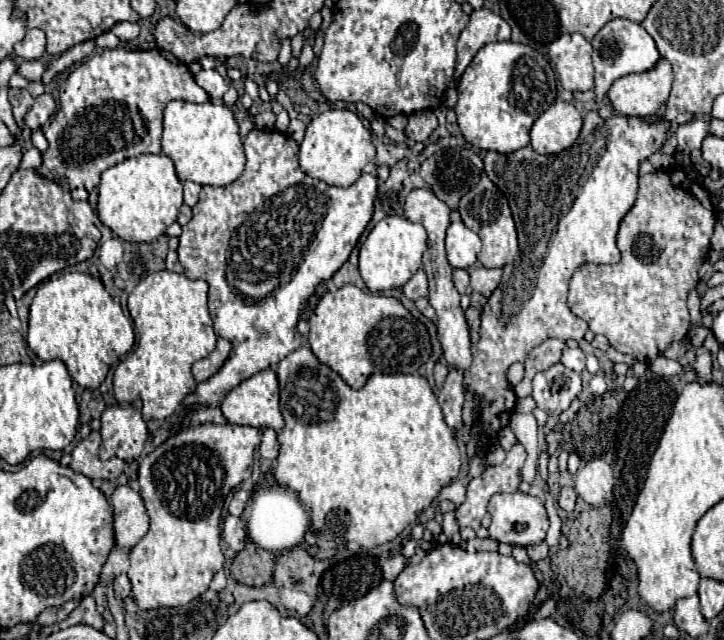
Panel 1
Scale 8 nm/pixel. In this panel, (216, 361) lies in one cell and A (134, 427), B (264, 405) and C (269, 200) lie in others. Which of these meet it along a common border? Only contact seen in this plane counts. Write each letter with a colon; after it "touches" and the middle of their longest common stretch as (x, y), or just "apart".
A: apart
B: apart
C: touches (223, 363)

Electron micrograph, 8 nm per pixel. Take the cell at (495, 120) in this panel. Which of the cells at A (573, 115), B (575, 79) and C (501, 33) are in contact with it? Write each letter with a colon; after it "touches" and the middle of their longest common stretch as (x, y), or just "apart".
A: touches (537, 118)
B: touches (553, 69)
C: touches (477, 52)

